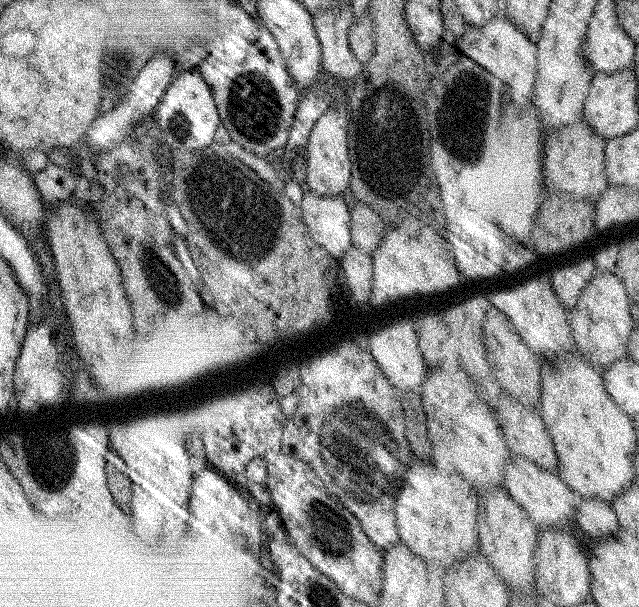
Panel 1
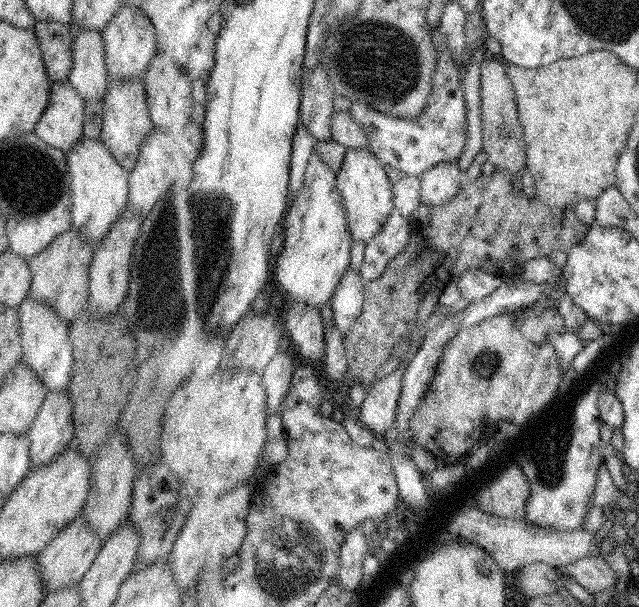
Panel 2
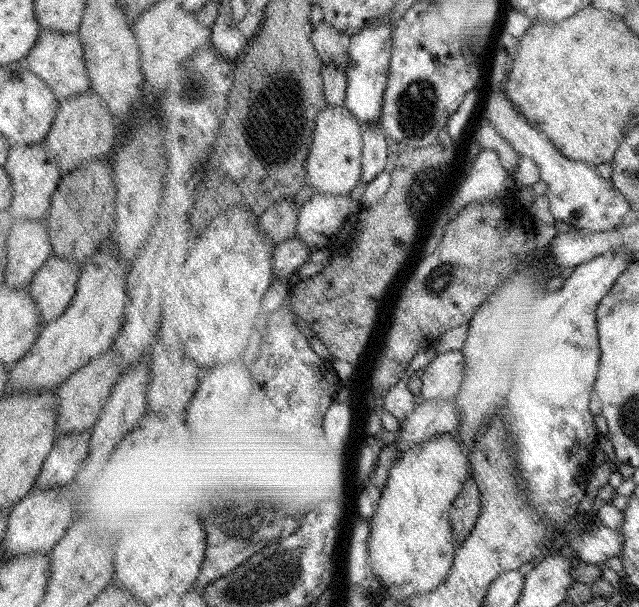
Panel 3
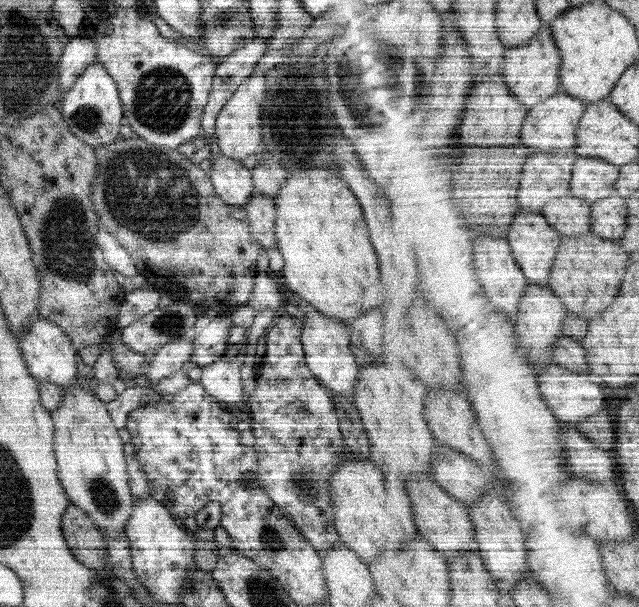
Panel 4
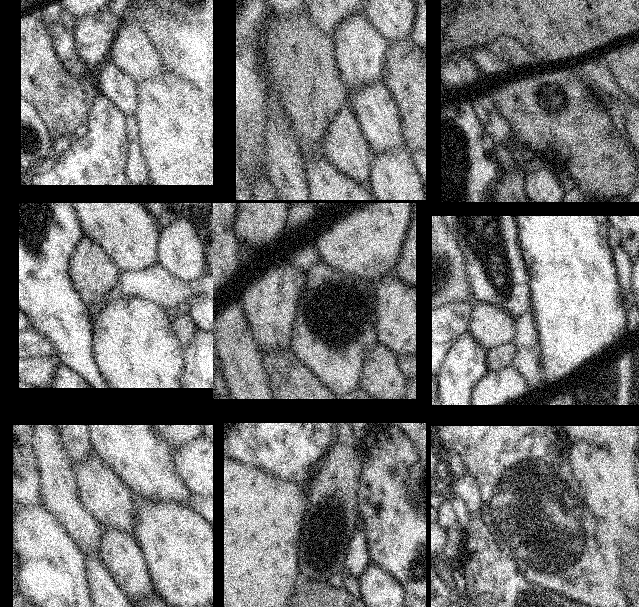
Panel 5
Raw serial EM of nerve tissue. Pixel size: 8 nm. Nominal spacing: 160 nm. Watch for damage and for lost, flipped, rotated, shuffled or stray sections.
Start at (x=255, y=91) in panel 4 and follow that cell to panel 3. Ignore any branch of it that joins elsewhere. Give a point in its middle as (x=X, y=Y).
(x=336, y=168)

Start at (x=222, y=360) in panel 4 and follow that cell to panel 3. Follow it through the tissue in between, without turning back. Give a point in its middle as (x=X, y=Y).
(x=340, y=420)

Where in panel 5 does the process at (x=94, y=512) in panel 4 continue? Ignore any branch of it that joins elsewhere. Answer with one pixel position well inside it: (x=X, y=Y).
(x=136, y=352)

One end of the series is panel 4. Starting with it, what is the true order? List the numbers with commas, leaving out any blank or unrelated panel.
4, 1, 3, 5, 2

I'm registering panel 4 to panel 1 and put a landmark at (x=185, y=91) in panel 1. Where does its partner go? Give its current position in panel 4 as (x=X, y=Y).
(x=96, y=95)

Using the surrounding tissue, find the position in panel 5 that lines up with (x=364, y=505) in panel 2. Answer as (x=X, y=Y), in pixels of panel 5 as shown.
(x=466, y=465)

